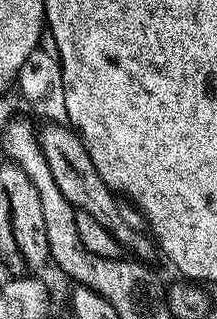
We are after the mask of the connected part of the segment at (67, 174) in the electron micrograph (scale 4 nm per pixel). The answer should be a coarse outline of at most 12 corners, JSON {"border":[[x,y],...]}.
{"border":[[66,124],[37,129],[64,198],[92,214],[139,262],[151,237],[122,217],[82,137]]}

